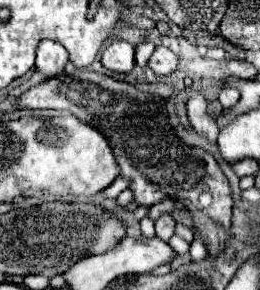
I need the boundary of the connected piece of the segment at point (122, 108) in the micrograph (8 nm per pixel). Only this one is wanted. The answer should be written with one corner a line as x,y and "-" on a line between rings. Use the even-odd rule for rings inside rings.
75,69
71,73
63,73
63,75
45,79
39,85
31,87
29,91
21,93
17,99
17,107
19,109
65,109
65,111
73,113
77,119
97,127
109,139
113,153
117,157
117,163
121,167
121,175
131,179
131,191
139,205
151,207
151,205
163,201
165,197
181,201
191,211
193,229
201,231
201,235
207,243
209,255
217,255
223,251
223,247
225,247
223,243
229,237
231,209
233,209
229,181
223,175
223,171
219,169
217,161
207,151
187,147
177,139
175,131
167,123
167,113
163,111
163,107
157,101
153,101
153,97
149,93
141,93
131,83
121,83
121,81
115,81
107,75
101,75
101,73
95,73
89,69

